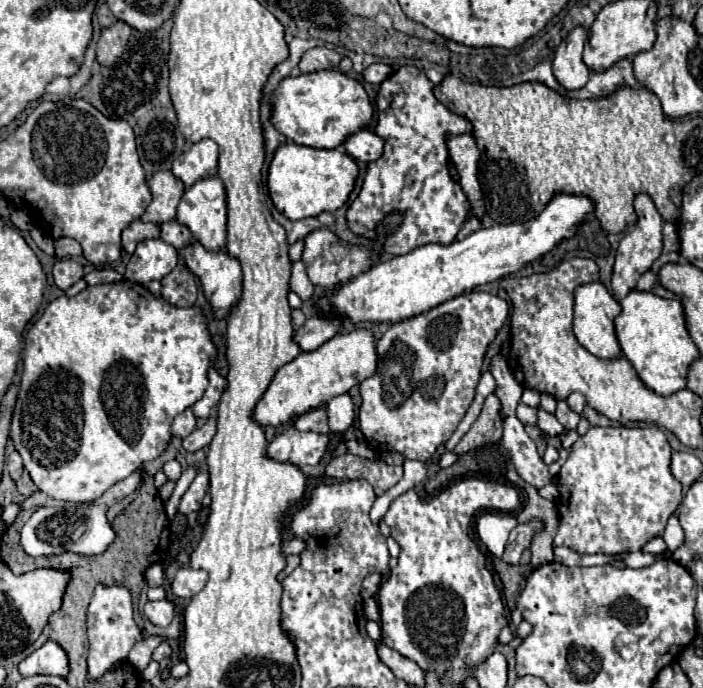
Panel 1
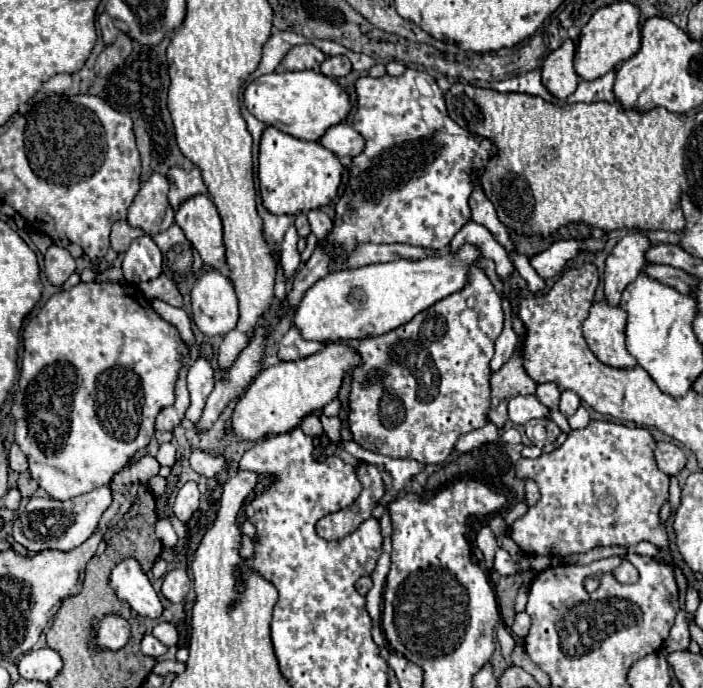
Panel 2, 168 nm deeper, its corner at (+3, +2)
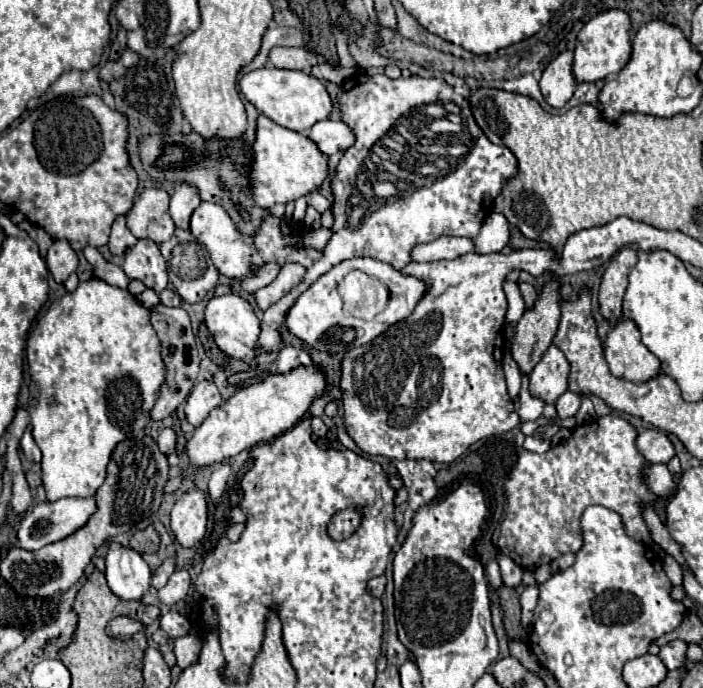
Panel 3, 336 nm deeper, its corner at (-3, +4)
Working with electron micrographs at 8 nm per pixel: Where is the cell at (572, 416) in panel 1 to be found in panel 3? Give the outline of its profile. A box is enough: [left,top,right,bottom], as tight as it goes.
[529,346,569,404]

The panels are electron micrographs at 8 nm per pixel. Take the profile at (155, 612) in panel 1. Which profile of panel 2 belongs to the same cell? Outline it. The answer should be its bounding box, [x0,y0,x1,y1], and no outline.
[109,558,163,618]

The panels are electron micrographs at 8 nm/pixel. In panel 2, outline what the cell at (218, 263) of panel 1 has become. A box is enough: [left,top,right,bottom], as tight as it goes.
[191,270,237,336]

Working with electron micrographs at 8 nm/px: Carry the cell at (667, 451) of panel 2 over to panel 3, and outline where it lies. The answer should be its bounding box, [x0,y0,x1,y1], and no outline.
[637,430,675,464]

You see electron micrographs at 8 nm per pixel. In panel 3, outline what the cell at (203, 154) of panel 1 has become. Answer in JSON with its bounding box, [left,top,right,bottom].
[169,182,201,228]

